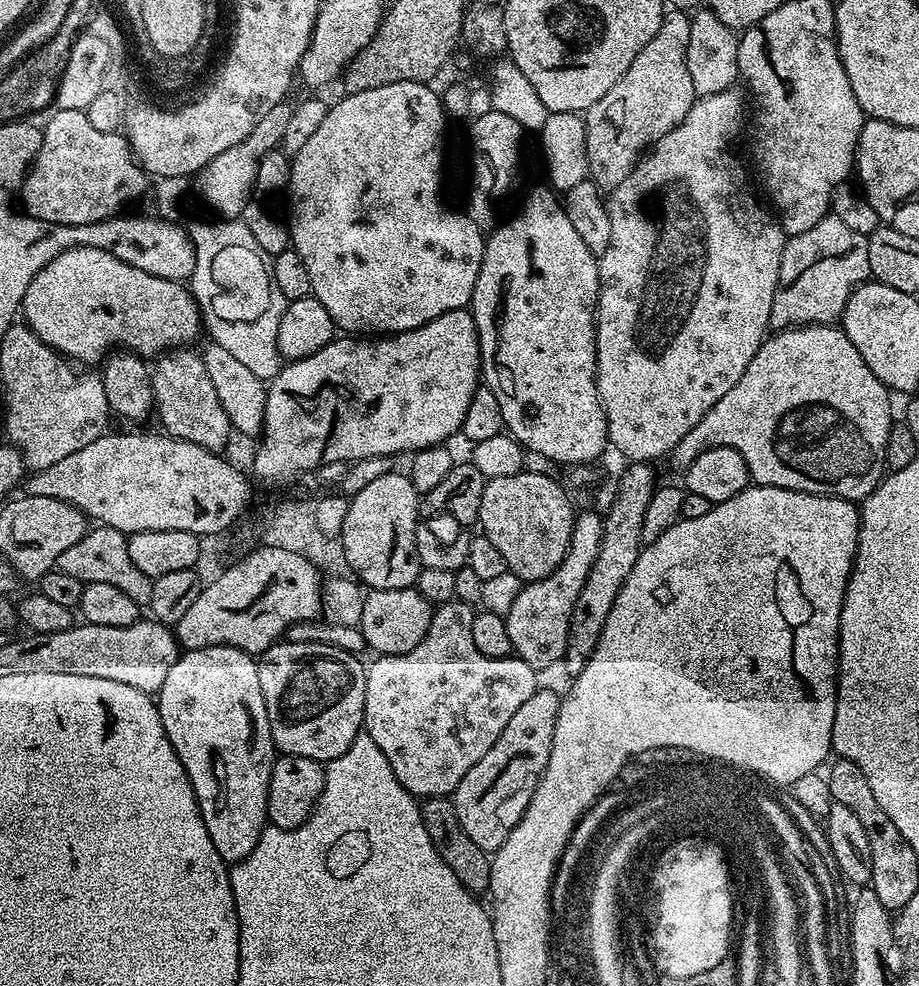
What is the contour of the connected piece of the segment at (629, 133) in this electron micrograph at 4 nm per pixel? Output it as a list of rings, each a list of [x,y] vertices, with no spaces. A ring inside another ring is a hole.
[[[665,11],[658,34],[642,46],[638,58],[630,62],[630,70],[583,113],[588,174],[597,188],[611,190],[620,185],[642,153],[670,134],[696,103],[698,97],[686,66],[690,26],[687,11]]]

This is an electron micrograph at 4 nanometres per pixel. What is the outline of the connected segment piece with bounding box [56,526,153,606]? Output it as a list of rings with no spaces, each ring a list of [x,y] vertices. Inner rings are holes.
[[[89,527],[87,534],[78,538],[74,546],[62,550],[56,568],[60,569],[63,574],[70,574],[71,577],[78,578],[83,585],[107,582],[110,586],[122,590],[122,594],[127,594],[135,604],[147,606],[150,602],[153,577],[142,574],[142,570],[134,566],[128,549],[128,536],[113,528]]]

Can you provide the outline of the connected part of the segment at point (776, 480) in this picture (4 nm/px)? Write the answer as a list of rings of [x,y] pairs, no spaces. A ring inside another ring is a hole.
[[[836,324],[793,326],[765,339],[742,378],[702,414],[702,422],[672,448],[666,460],[677,470],[683,470],[706,450],[733,448],[742,454],[749,477],[756,484],[862,502],[886,475],[886,438],[890,438],[894,423],[891,398],[888,387],[874,378],[874,370],[866,366],[866,358],[858,354],[858,346],[850,342],[843,327]]]

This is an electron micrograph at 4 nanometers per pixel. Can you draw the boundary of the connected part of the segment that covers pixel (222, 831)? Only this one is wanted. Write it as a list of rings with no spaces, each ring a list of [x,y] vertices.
[[[210,644],[202,650],[185,651],[170,666],[166,682],[158,693],[158,707],[166,738],[174,746],[184,772],[190,778],[196,801],[206,822],[214,850],[229,865],[237,864],[254,846],[268,824],[268,787],[272,766],[277,759],[276,743],[270,734],[270,718],[258,682],[258,663],[253,653],[243,652],[225,644]]]

